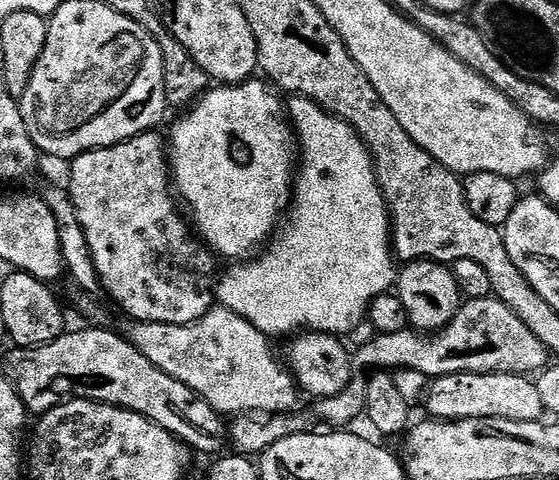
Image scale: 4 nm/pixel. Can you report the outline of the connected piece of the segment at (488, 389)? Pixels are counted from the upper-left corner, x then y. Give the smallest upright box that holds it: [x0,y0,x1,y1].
[423,372,543,421]

